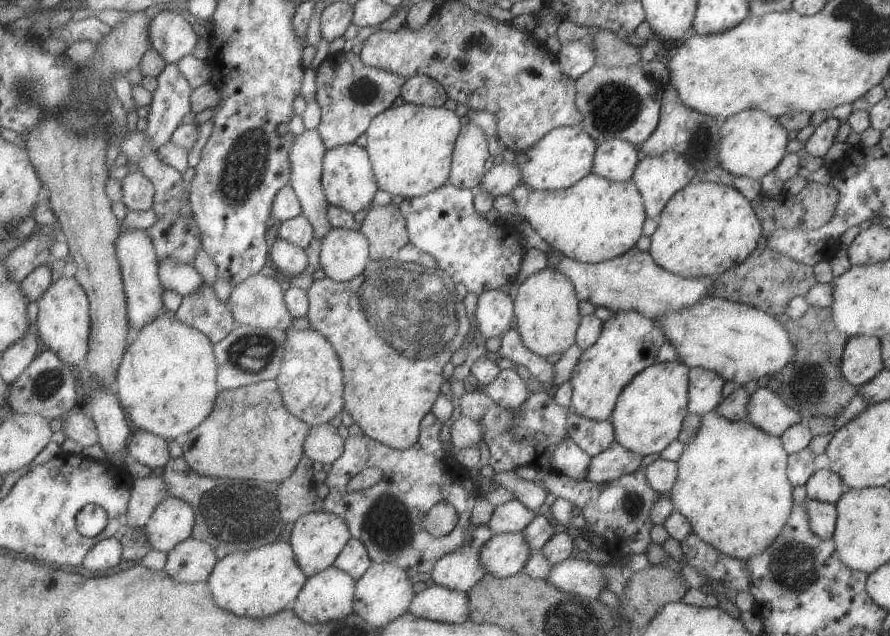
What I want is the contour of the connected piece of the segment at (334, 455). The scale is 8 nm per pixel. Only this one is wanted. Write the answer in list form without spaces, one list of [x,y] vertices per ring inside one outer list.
[[[320,424],[312,427],[304,444],[304,452],[314,461],[322,464],[334,464],[344,455],[346,440],[333,424]]]

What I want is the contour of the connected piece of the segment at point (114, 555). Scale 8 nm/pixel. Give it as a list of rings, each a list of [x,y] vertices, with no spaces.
[[[119,536],[103,539],[88,552],[82,566],[91,572],[107,573],[121,562],[123,549]]]

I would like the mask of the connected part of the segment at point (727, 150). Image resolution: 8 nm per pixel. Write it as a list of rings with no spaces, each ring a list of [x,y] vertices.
[[[747,109],[728,116],[718,130],[717,166],[734,177],[746,176],[759,181],[786,153],[787,133],[778,119],[760,110]]]

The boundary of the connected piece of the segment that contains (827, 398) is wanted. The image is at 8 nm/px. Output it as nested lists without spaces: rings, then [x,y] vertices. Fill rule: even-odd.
[[[809,307],[802,317],[788,319],[782,327],[790,338],[795,356],[781,370],[772,375],[763,375],[756,380],[758,388],[767,387],[771,378],[776,378],[778,385],[774,391],[784,401],[785,406],[797,411],[803,422],[811,417],[824,416],[837,419],[840,412],[849,404],[849,400],[857,394],[857,389],[851,386],[840,371],[842,350],[847,342],[847,336],[837,332],[831,320],[829,307]],[[801,330],[808,330],[807,338],[797,338]]]

